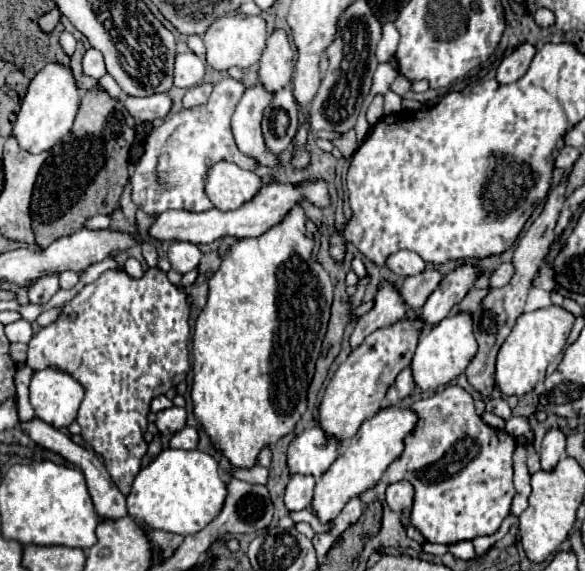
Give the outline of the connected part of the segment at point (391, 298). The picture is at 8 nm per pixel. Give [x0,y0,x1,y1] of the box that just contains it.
[350,282,408,348]

